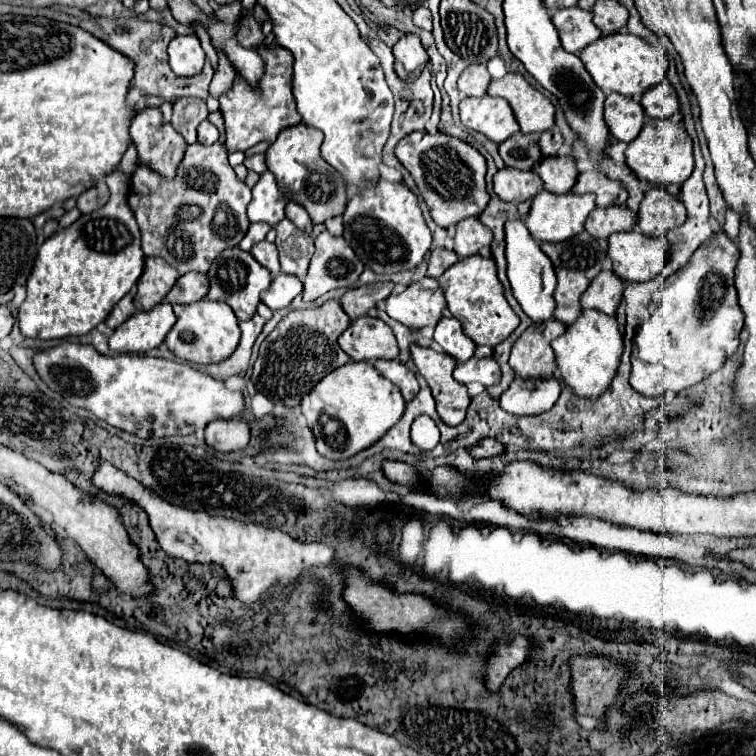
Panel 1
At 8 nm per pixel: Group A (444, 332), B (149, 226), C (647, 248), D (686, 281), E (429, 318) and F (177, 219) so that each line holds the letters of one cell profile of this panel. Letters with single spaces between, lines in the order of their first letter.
A
B F
C
D
E

